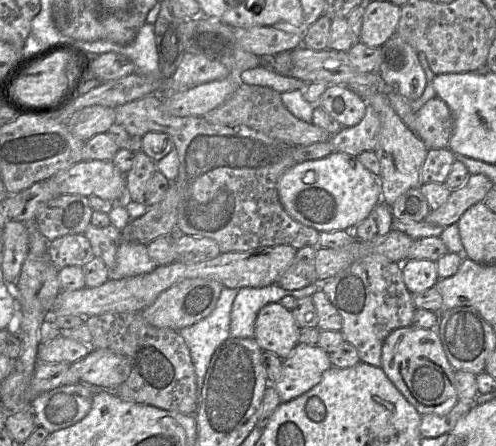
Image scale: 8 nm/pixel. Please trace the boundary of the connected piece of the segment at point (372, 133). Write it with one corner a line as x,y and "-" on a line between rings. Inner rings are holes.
369,104
361,122
353,127
343,127
328,140
334,152
358,156
364,151
374,151
380,134
380,120

